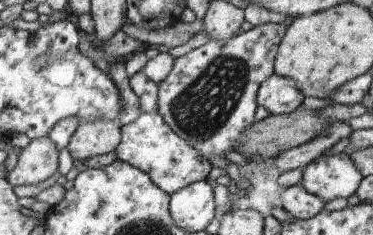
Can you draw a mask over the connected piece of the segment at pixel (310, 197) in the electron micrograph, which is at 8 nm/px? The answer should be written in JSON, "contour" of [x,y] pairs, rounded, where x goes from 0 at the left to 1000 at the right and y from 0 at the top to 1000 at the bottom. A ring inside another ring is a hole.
{"contour":[[[810,779],[767,800],[756,826],[756,877],[788,923],[834,932],[866,898],[871,855],[855,830],[828,821]]]}

